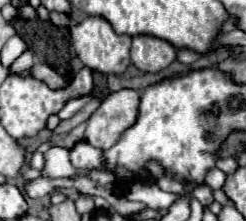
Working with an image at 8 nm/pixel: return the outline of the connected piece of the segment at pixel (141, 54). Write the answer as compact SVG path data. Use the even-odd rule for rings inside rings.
M137 35L133 37L131 63L145 73L159 73L177 59L177 49L157 37Z

